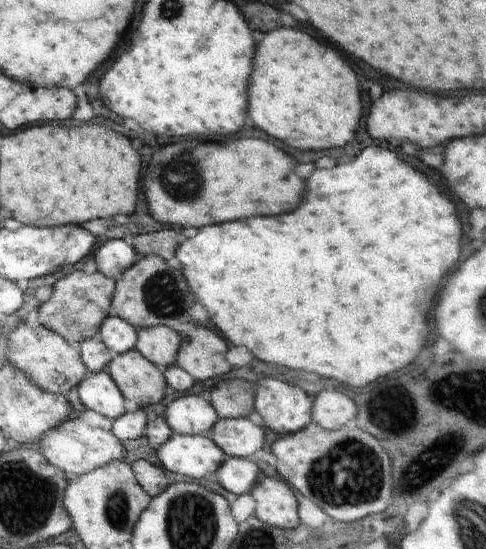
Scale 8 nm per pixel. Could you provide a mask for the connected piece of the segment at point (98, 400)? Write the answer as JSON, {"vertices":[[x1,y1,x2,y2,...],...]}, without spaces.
{"vertices":[[105,369,91,373,79,384,78,394,82,404,109,419,117,419,124,409,124,397]]}

